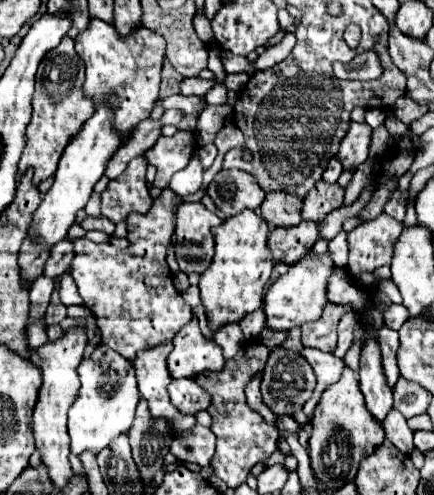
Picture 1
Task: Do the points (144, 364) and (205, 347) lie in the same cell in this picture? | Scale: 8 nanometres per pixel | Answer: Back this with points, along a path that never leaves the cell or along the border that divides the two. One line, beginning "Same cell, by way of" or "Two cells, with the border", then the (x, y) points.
Two cells, with the border (171, 343), (173, 344), (173, 348), (167, 357), (167, 365), (168, 370), (171, 374), (171, 379)

